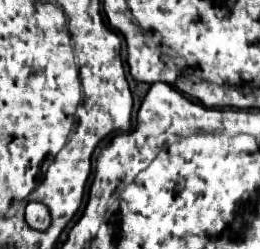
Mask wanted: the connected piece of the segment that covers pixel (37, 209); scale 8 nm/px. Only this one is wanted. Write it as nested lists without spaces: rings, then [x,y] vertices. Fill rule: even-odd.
[[[27,203],[27,211],[25,211],[25,219],[27,223],[37,229],[37,231],[45,231],[51,223],[51,215],[49,209],[43,203]]]

